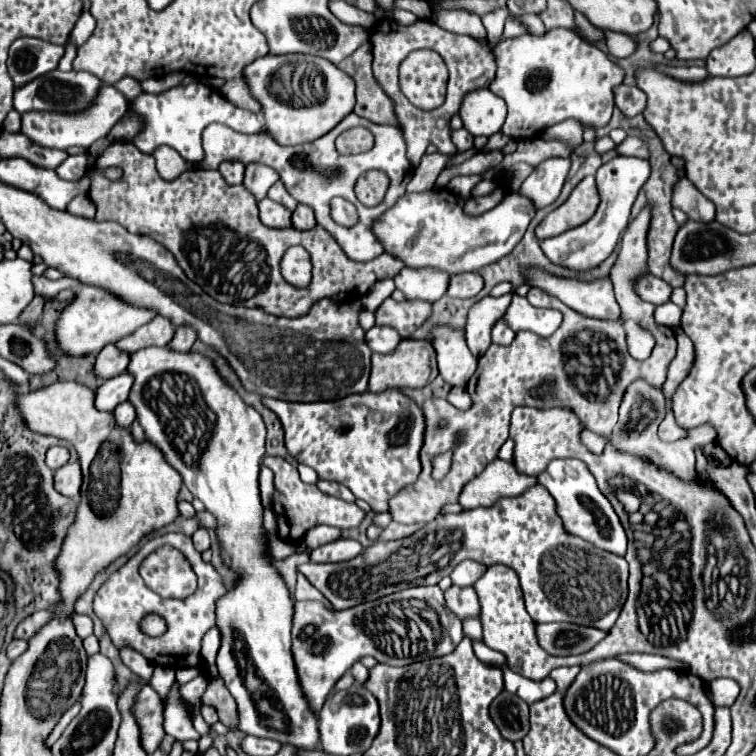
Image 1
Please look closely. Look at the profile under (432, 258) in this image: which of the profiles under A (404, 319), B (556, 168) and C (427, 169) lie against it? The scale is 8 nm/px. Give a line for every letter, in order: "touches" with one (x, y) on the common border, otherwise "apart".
A: apart
B: touches (528, 199)
C: touches (419, 191)

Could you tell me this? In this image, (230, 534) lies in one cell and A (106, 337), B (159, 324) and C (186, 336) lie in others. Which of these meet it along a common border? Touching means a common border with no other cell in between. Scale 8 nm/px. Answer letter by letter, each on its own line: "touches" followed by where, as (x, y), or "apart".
A: touches (103, 347)
B: touches (138, 349)
C: touches (178, 350)

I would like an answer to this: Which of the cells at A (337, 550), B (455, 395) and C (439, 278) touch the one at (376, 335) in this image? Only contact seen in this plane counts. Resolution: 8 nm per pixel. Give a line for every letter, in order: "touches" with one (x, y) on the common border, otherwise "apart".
A: apart
B: apart
C: apart

